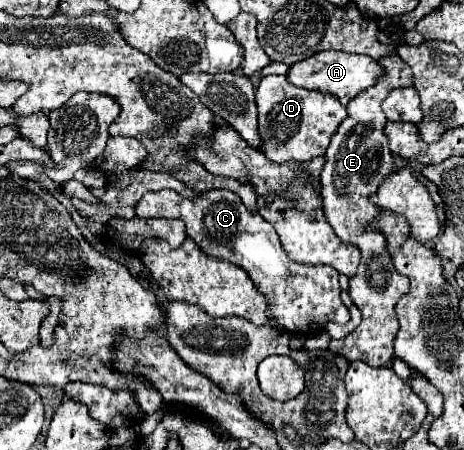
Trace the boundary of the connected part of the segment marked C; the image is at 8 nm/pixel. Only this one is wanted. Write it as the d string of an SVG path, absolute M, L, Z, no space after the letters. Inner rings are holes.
M174 190L146 192L136 206L136 216L182 220L186 224L188 238L192 238L202 252L240 266L252 278L256 288L264 292L272 328L288 334L312 336L322 332L328 322L346 324L350 320L350 312L340 300L340 274L326 264L308 266L292 262L286 256L272 224L258 214L250 214L242 200L230 190L210 190L198 198L184 198Z

